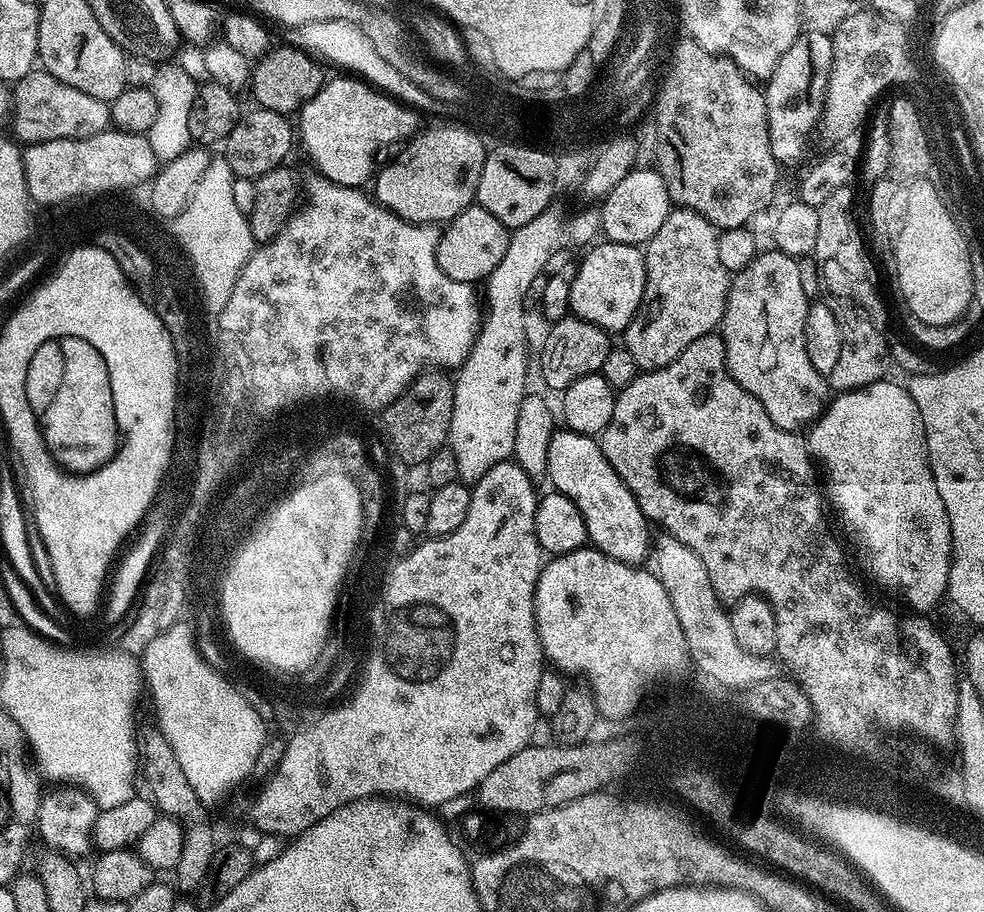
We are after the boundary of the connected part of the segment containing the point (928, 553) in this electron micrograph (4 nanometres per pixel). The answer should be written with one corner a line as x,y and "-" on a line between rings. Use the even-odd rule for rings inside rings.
891,379
879,380
877,384
871,384
865,388
855,388
852,392
841,392
820,413
819,420
811,425
807,433
809,453
814,457
815,463
828,471
828,488
826,484
826,500
836,511
852,548
856,551
858,559
864,563
864,568
870,575
876,576
876,580
884,588
893,588
906,603
912,607
916,614
928,614
931,608
940,604
940,599
945,599
948,591
948,579
950,578
950,566
952,565
952,535
950,534
950,518
946,514
946,505
942,503
942,494
938,494
938,486
934,482
934,474
930,470
928,461
928,447
926,446
926,434
922,426
922,414
918,414
918,406
914,406
914,398
910,398
907,387
903,383
891,384

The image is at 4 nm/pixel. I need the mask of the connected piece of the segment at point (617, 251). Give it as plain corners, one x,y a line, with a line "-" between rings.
603,243
597,248
589,247
580,269
575,269
568,307
571,315
577,316
579,320
590,322
609,334
620,334
630,326
644,300
644,253
635,244

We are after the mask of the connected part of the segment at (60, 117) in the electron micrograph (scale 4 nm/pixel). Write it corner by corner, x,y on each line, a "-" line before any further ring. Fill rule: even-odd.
33,70
14,84
14,124
15,120
15,139
24,140
25,145
51,140
81,140
109,131
112,110
109,101
82,94
82,90
74,90
74,86
58,82
54,74

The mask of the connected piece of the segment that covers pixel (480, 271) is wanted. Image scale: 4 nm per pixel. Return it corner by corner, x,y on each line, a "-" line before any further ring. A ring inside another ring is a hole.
473,206
462,210
443,225
436,241
436,261
442,274
446,274
446,278
454,282
466,282
470,285
475,285
476,280
487,281
494,266
502,262
502,254
506,254
509,235
509,229
485,208

